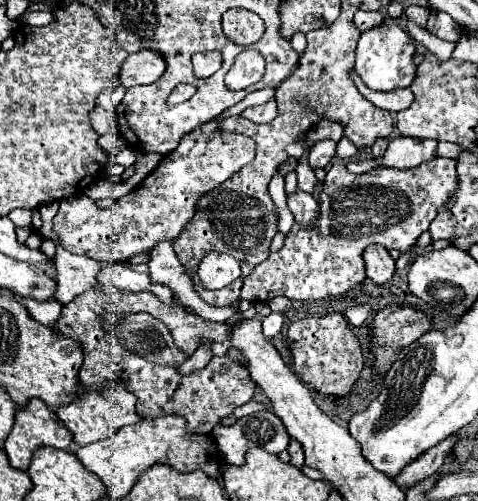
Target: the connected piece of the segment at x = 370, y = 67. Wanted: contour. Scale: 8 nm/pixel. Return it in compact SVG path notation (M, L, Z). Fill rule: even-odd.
M381 24L373 30L363 32L355 52L357 52L355 72L363 78L363 82L371 90L389 92L389 90L397 90L397 88L407 88L415 78L415 70L417 70L417 66L413 64L415 44L413 44L411 36L395 24Z

